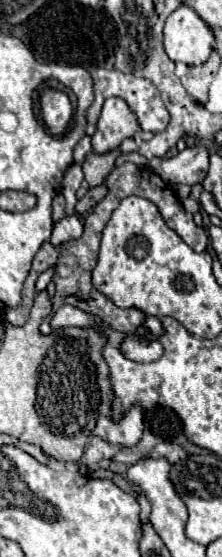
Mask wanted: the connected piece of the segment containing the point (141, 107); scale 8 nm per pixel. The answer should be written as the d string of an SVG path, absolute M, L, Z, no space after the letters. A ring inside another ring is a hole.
M98 67L98 69L92 69L92 81L94 81L94 103L86 111L86 121L88 123L96 123L98 121L98 115L100 115L104 99L120 97L120 99L124 99L128 103L132 113L138 117L138 125L140 125L142 131L160 133L160 131L164 131L164 127L168 127L168 123L170 123L168 109L164 107L164 103L160 99L160 91L148 79L140 79L136 75L126 75L126 73L120 73L116 69L108 71L108 69L100 69Z

